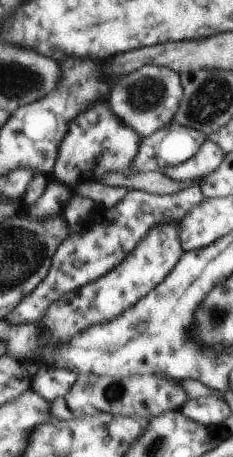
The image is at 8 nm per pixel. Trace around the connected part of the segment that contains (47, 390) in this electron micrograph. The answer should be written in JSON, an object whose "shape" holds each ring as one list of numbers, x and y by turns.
{"shape":[[44,368,33,379,32,388,51,403,58,397,64,398,79,377,80,375,71,369]]}

